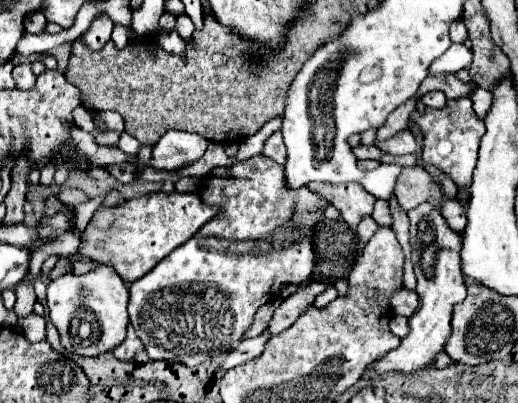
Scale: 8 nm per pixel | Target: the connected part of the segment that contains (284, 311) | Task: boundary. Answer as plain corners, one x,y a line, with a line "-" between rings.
313,282
309,288
299,290
299,292
295,292
293,296
289,296
287,300
283,300
281,306
275,310
275,314
273,314
273,318
271,318
271,322
269,322
269,326
267,326
265,332
267,332
269,336
273,336
273,334
279,334
279,332
283,332
285,328
293,326
295,320
305,312
305,308
307,308
309,304
313,304
315,296
321,294
323,290
325,290
325,284

